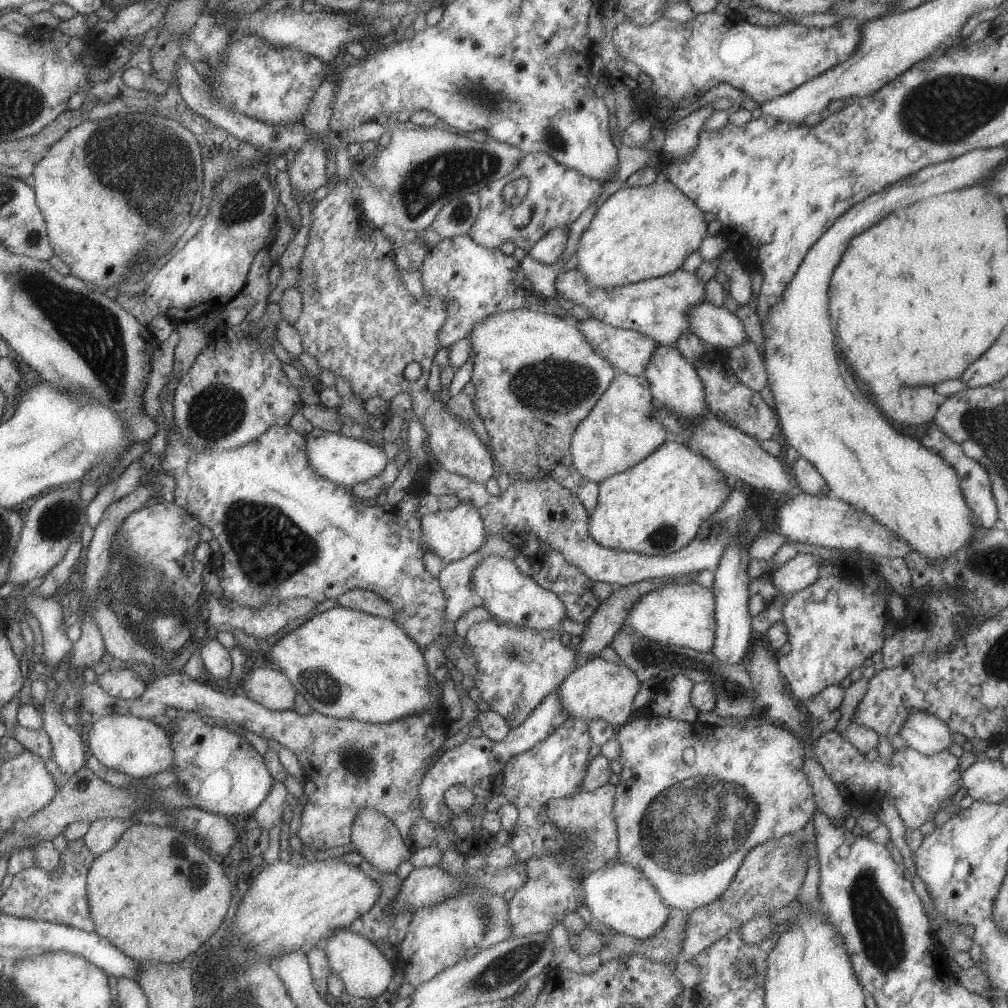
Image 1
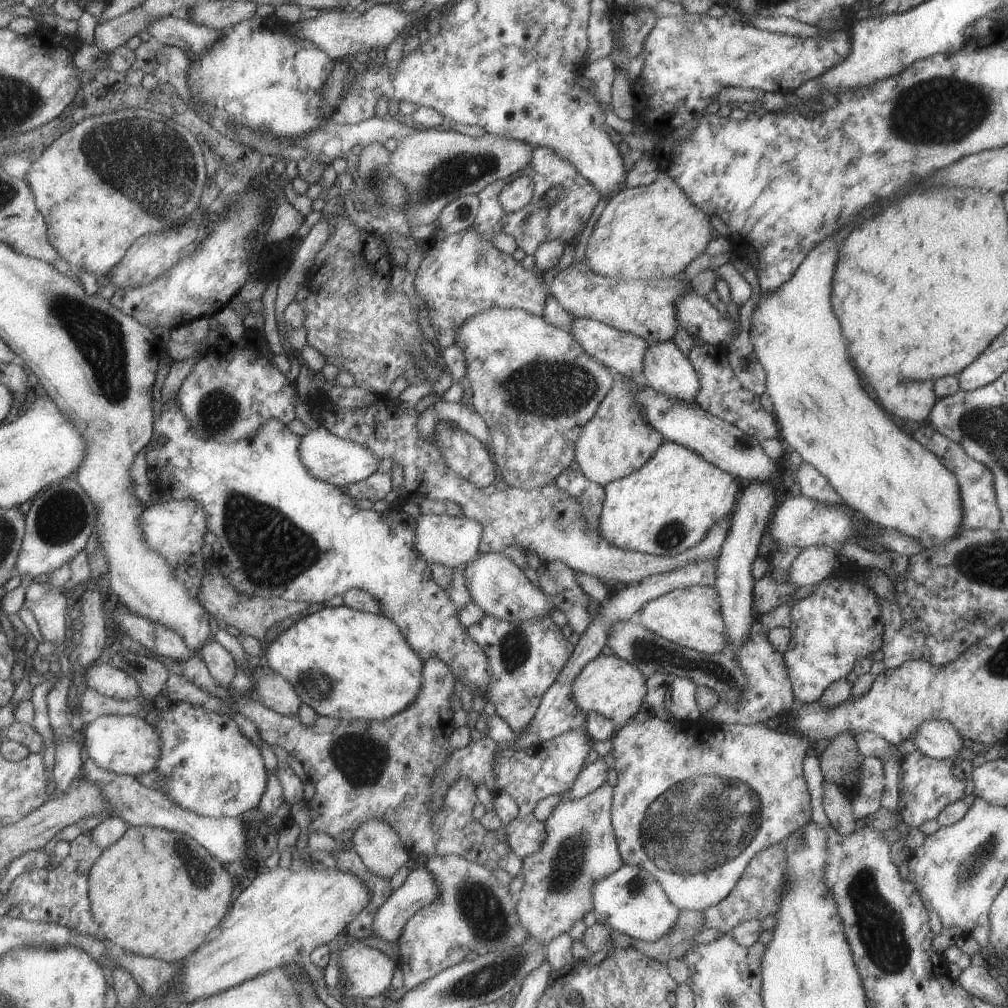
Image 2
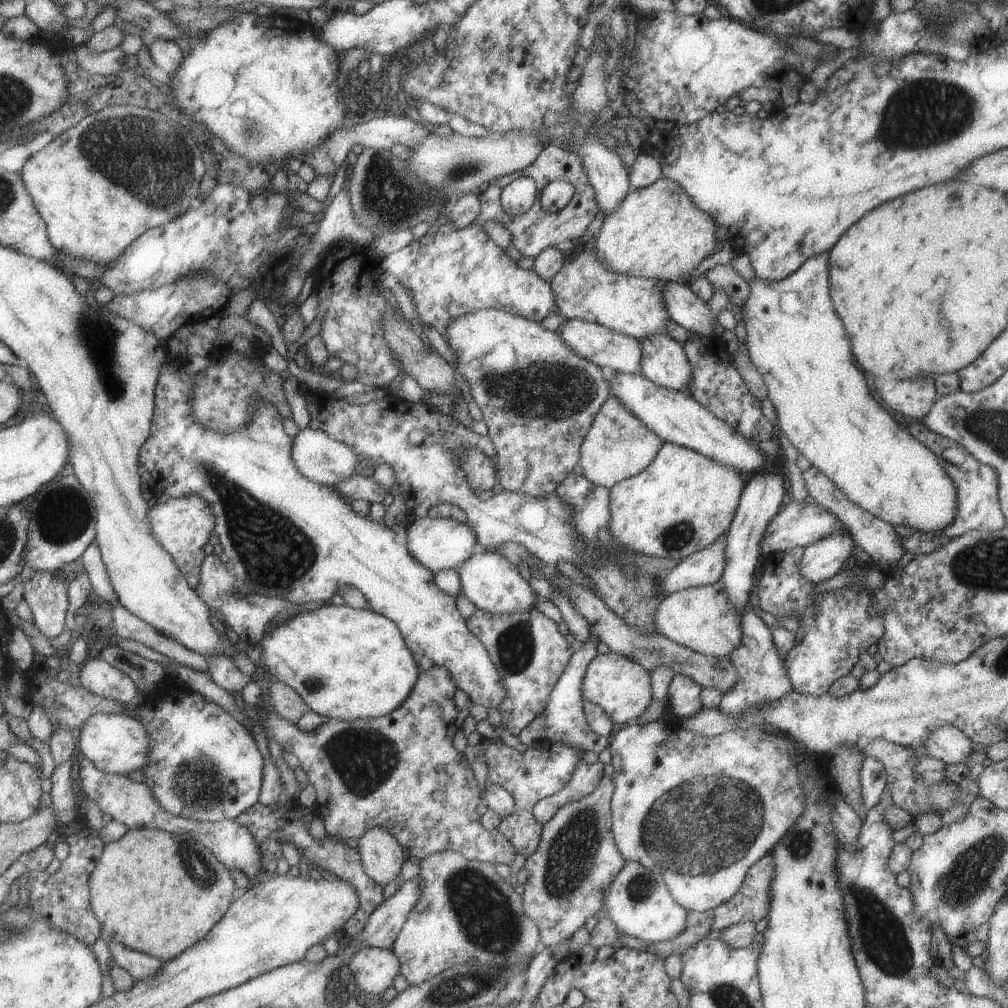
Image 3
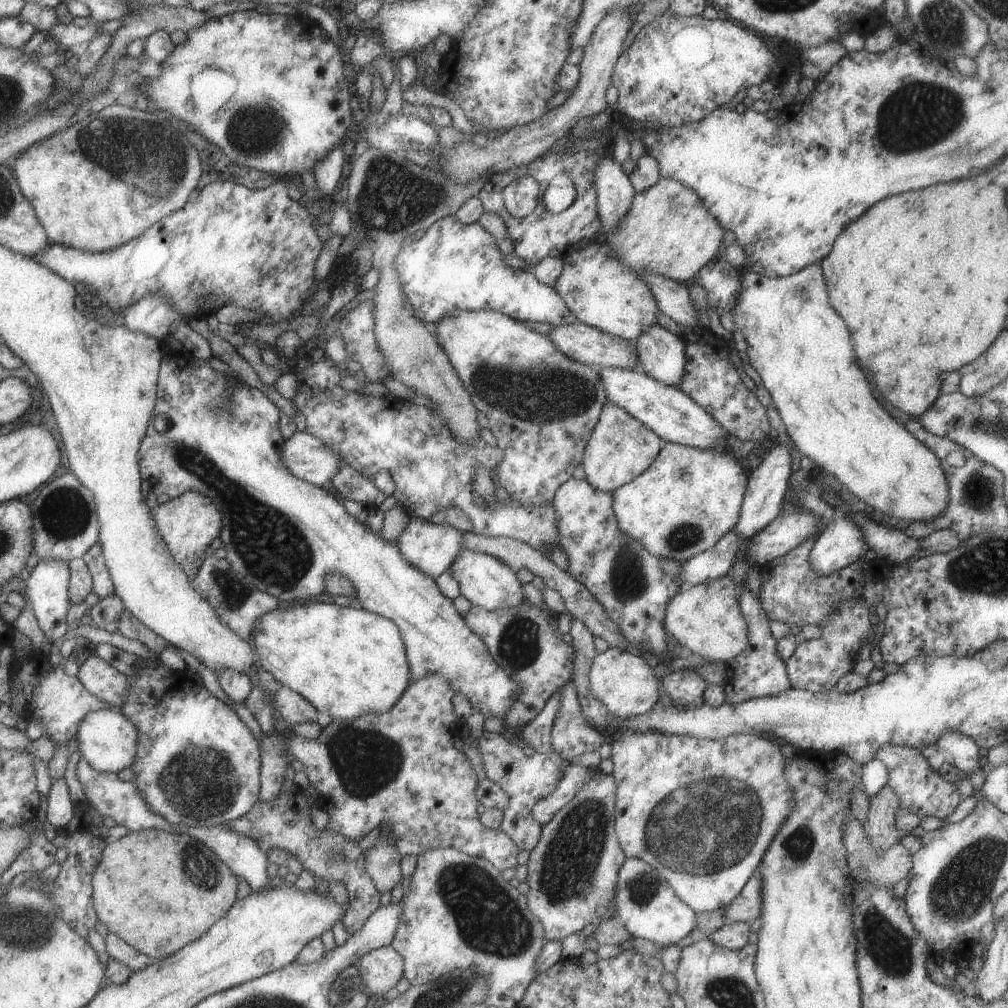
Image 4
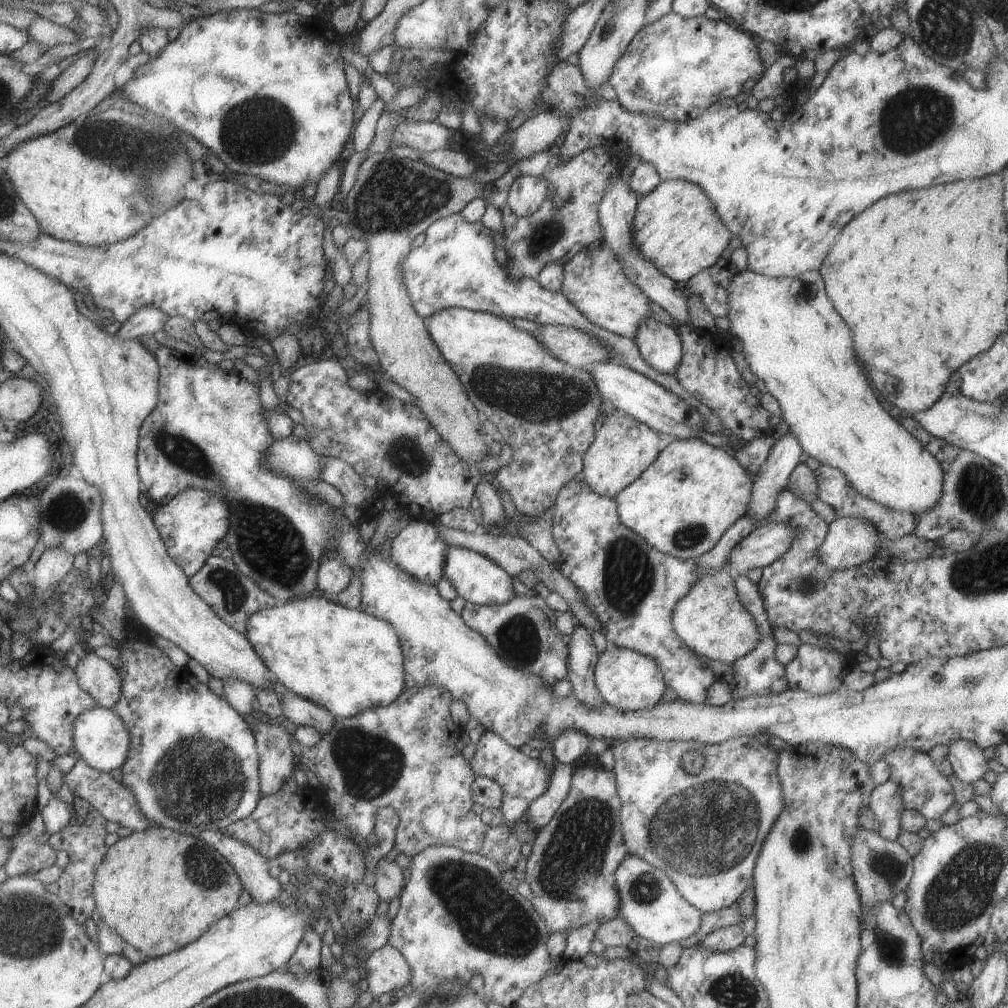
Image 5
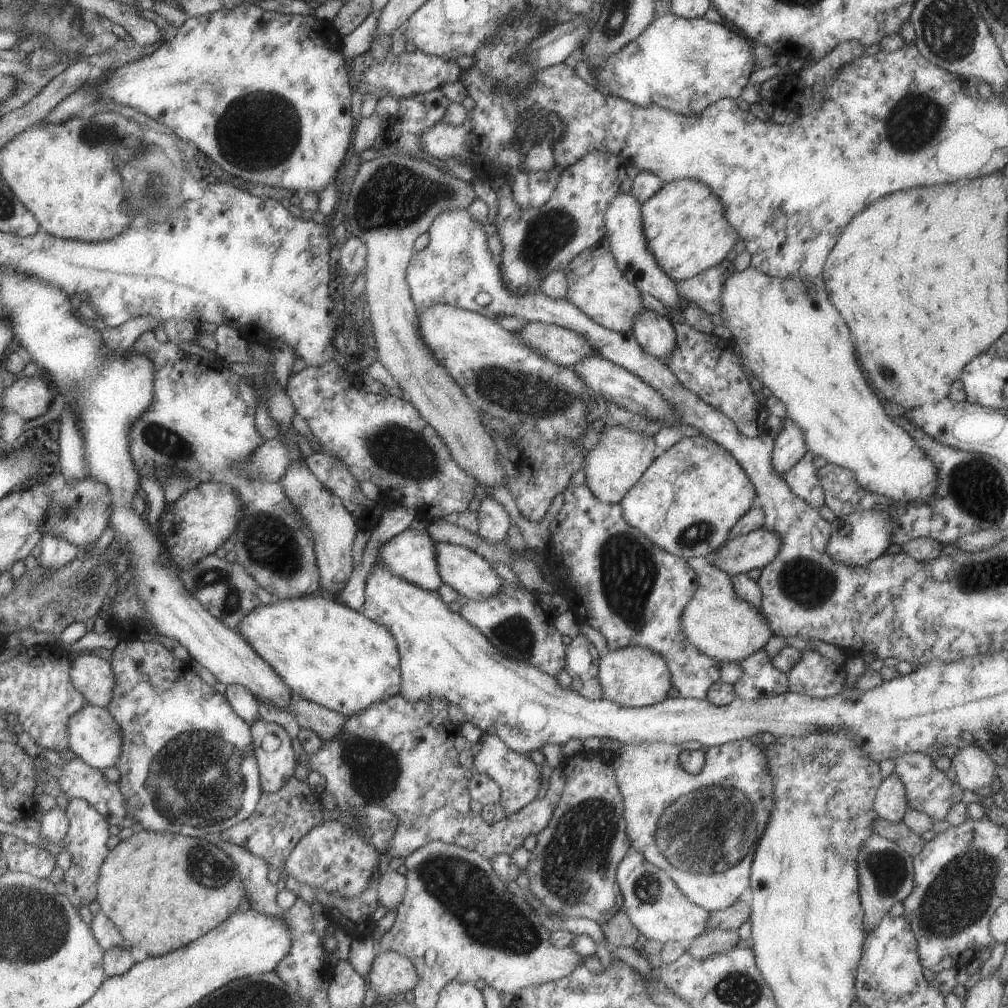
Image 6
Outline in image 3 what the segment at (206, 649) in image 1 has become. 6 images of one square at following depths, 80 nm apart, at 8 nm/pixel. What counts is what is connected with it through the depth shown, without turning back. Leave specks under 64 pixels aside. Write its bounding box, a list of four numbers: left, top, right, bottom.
[208,655,249,692]

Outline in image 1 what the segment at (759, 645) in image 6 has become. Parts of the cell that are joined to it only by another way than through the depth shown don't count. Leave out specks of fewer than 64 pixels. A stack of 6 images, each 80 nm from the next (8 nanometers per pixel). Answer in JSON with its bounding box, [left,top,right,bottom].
[624,582,716,652]

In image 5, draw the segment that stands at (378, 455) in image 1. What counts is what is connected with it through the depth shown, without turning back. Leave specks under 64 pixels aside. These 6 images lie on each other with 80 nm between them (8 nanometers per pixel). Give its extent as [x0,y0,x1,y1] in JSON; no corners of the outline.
[265,435,321,480]

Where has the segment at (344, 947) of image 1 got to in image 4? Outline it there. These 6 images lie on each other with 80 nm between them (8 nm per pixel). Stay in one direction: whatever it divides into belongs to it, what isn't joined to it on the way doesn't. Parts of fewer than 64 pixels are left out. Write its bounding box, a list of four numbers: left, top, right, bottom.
[358,944,403,997]

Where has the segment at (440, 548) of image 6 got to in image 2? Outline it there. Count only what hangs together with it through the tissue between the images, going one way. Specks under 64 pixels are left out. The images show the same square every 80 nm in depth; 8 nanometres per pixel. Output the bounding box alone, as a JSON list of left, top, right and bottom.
[462,553,554,624]

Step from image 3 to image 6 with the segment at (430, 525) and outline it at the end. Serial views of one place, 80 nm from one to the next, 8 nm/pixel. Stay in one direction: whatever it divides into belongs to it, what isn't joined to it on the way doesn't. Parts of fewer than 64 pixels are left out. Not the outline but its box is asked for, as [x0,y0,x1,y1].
[377,528,441,590]

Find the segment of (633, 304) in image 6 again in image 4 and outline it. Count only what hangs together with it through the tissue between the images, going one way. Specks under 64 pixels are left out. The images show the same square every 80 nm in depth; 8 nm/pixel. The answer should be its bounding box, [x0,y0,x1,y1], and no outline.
[552,239,659,342]

